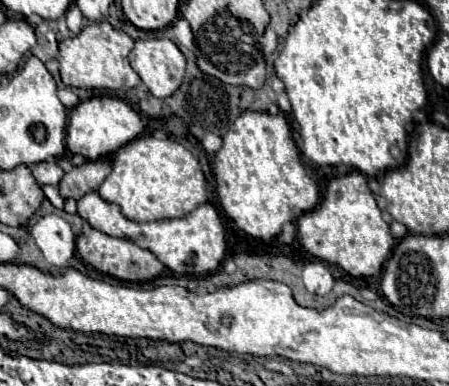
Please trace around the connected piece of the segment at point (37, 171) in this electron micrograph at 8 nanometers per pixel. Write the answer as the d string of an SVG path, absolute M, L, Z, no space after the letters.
M47 161L31 165L31 173L39 185L57 185L63 175L63 171L57 163L47 163Z

